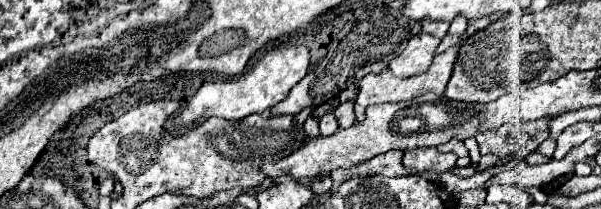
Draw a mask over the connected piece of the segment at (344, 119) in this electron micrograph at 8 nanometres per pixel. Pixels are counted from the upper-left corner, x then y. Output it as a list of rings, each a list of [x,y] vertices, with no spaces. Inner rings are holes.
[[[345,102],[335,108],[335,118],[339,122],[339,128],[349,128],[355,124],[355,114],[353,114],[353,102]]]

